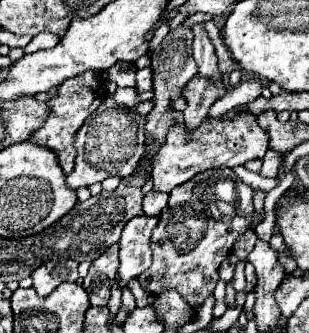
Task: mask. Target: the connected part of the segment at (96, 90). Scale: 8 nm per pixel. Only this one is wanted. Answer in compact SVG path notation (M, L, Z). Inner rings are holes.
M86 71L84 75L78 75L78 77L72 77L72 79L64 81L60 85L60 89L58 89L58 95L48 101L48 105L50 105L50 117L46 119L44 127L40 131L36 131L36 135L32 135L32 143L50 147L58 155L60 167L64 169L66 175L70 175L72 169L74 169L74 159L76 159L74 135L78 133L78 129L82 127L82 123L86 121L86 117L92 111L96 111L96 107L104 99L106 99L106 85L100 81L100 77L96 75L96 71Z

